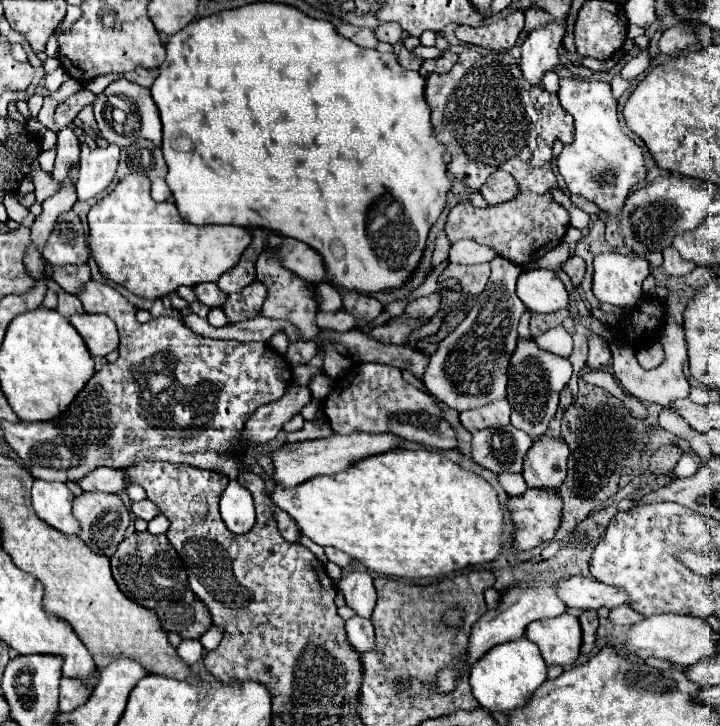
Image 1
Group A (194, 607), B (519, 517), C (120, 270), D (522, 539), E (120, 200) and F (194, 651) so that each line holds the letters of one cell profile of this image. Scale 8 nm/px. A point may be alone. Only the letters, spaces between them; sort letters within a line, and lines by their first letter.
A
B D
C E
F

